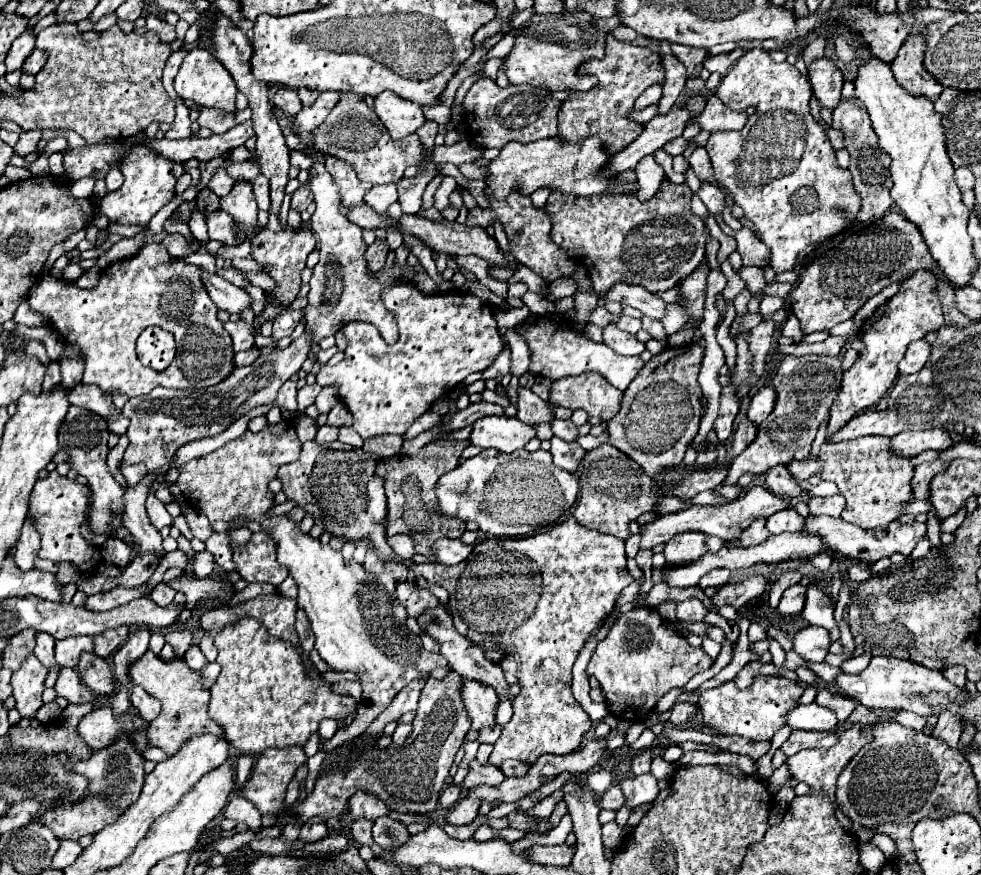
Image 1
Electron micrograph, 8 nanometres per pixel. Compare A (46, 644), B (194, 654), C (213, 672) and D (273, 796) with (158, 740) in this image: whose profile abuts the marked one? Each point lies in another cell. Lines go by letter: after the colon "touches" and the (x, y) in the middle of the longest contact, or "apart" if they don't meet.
A: apart
B: touches (190, 665)
C: touches (203, 681)
D: apart

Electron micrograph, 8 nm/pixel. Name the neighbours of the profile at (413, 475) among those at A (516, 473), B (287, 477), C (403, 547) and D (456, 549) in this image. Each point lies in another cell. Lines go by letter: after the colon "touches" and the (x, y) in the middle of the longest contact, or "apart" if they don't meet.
A: touches (437, 498)
B: touches (385, 497)
C: touches (406, 535)
D: touches (438, 539)

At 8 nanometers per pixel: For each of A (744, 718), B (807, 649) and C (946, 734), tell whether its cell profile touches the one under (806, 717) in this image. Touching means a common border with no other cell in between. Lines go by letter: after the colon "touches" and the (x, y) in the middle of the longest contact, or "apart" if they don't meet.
A: touches (786, 714)
B: apart
C: apart

